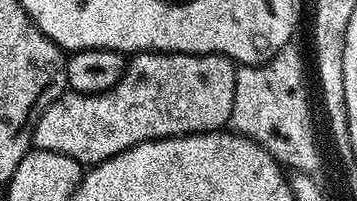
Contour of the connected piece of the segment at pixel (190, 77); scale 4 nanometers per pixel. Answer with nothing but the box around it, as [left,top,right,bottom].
[32,52,237,166]

